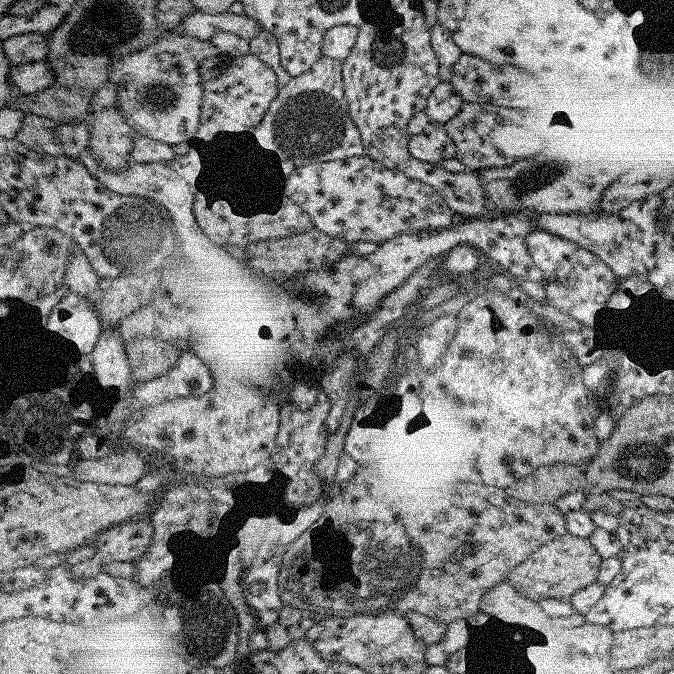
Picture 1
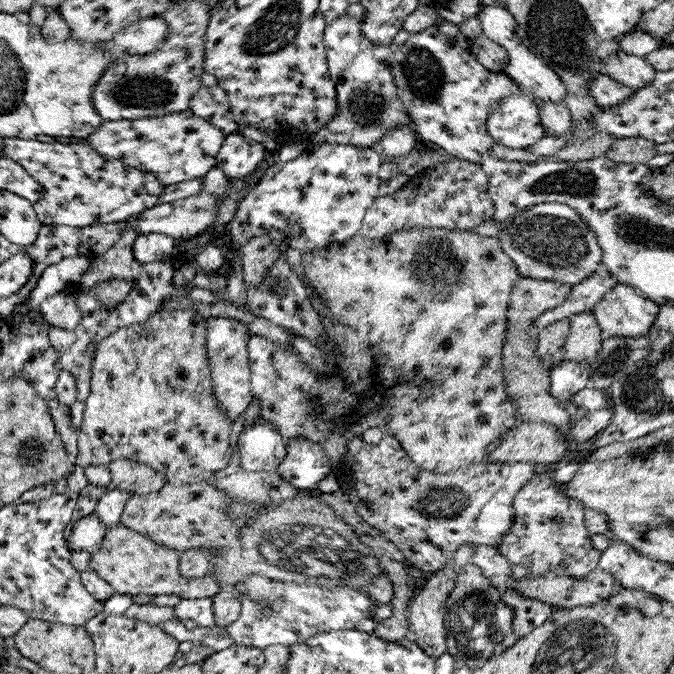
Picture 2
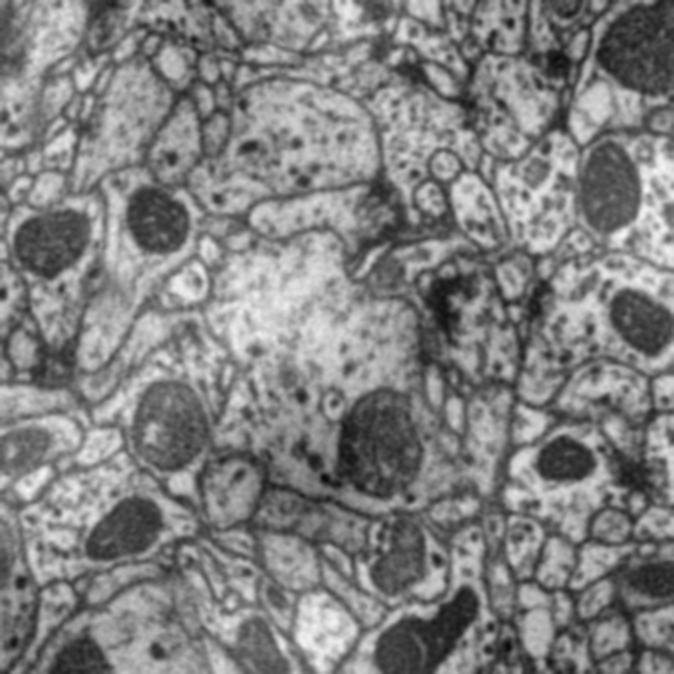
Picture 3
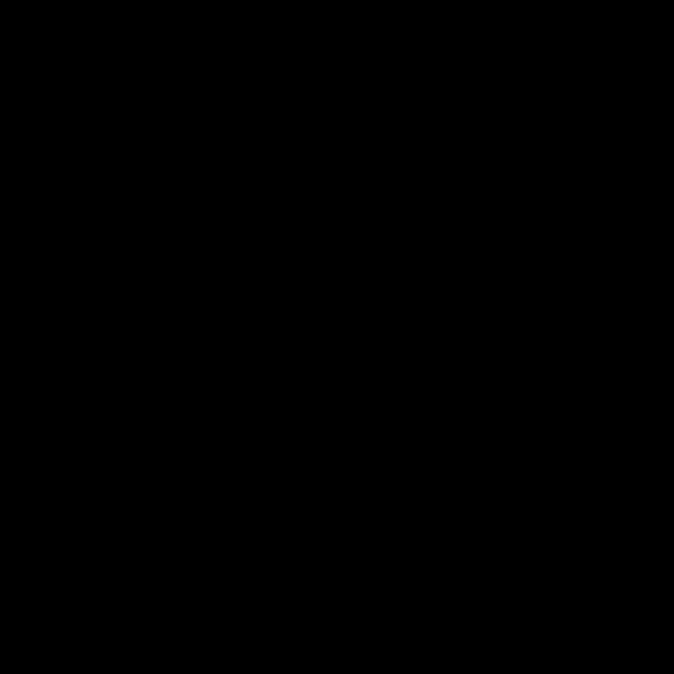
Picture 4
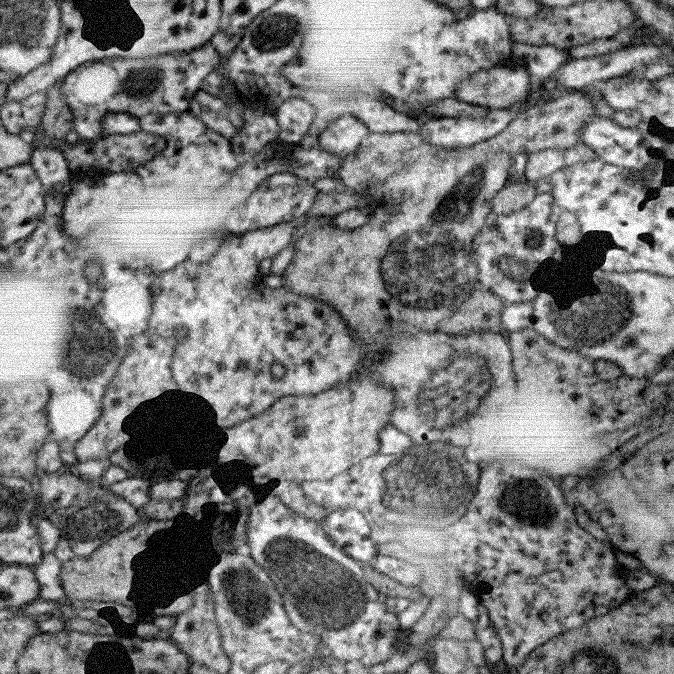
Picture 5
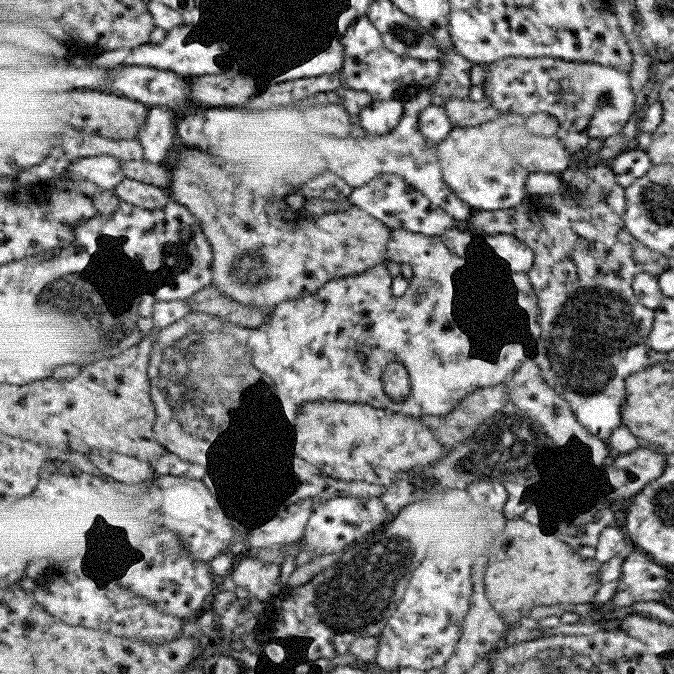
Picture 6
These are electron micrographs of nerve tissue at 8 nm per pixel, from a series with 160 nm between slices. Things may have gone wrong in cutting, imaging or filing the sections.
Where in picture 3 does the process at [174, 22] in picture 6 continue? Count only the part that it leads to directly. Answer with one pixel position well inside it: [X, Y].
[572, 472]

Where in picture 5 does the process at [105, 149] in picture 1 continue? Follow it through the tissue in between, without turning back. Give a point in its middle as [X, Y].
[496, 89]

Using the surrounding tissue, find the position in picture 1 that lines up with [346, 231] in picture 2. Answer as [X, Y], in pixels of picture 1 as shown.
[326, 224]

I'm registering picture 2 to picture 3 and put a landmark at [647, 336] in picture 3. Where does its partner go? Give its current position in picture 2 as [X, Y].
[286, 13]

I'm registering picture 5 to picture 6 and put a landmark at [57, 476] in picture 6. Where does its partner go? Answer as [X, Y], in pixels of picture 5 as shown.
[616, 476]

